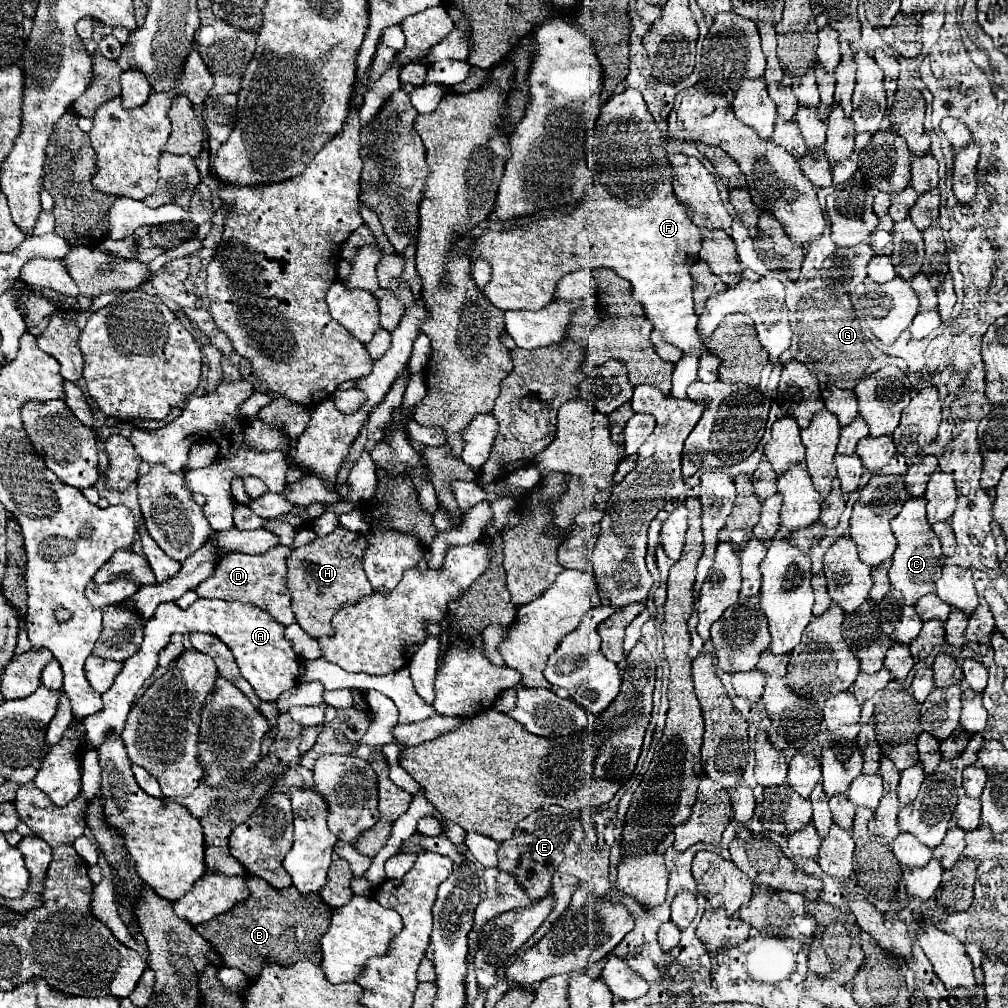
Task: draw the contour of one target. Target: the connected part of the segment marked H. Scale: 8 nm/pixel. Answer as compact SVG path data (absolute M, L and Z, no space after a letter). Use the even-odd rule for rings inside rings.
M336 526L326 538L316 538L308 546L294 548L288 558L288 590L292 594L292 608L300 628L314 640L332 636L332 616L342 604L356 604L370 596L372 588L362 568L362 554L366 550L364 534Z

